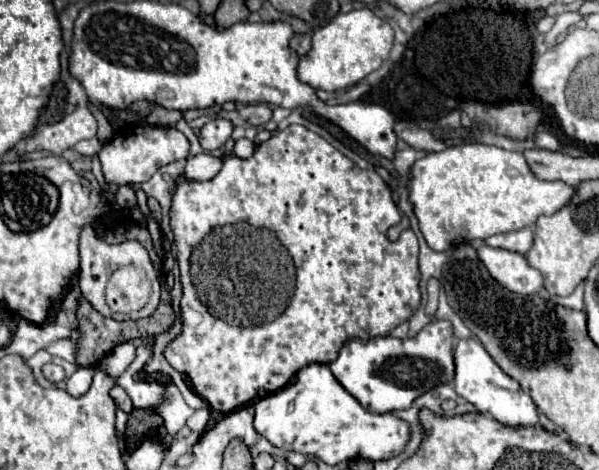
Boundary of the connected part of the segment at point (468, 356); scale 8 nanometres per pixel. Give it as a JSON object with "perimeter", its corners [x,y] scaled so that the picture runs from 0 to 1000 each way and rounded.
{"perimeter":[[[795,719],[768,723],[758,745],[758,770],[761,770],[761,804],[758,804],[758,830],[765,843],[791,860],[791,868],[805,881],[818,881],[825,894],[848,911],[865,906],[902,906],[902,877],[898,864],[888,855],[881,838],[871,834],[868,817],[845,800],[831,774],[821,766],[821,757],[805,740],[805,732]]]}

